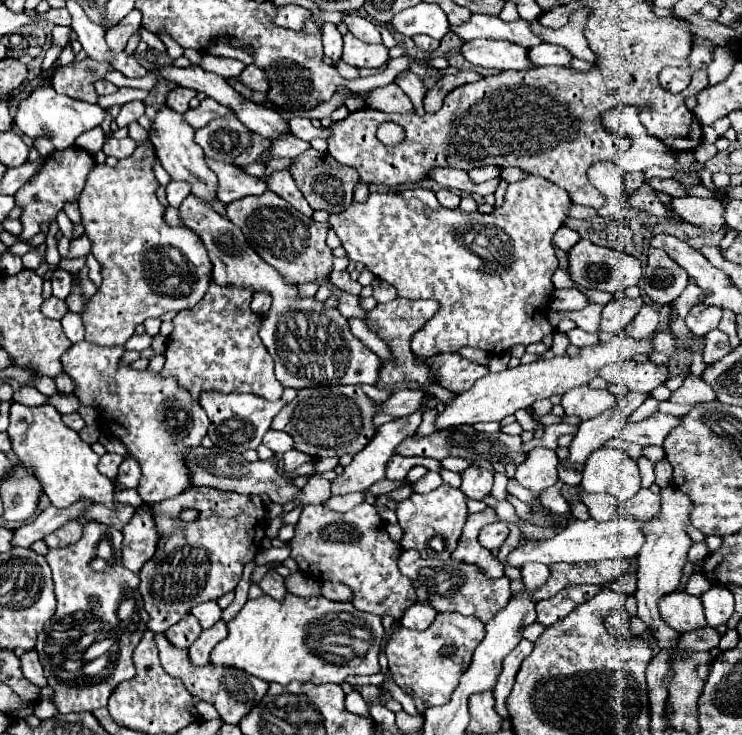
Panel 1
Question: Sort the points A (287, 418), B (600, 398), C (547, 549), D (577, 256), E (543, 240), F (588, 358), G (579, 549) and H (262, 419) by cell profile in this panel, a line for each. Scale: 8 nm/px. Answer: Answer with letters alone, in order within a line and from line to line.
A
B
C G
D
E
F
H

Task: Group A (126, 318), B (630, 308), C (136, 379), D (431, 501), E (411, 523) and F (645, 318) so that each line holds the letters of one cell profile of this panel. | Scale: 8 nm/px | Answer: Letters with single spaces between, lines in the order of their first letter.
A
B
C
D E
F

